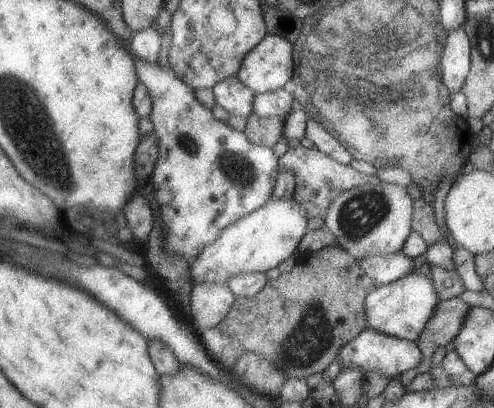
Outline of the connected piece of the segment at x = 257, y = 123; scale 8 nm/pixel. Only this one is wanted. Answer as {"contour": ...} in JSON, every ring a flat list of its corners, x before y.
{"contour":[[252,112,247,116,246,136,252,144,267,146,271,148,285,136,284,119,271,116,268,118,259,117]]}

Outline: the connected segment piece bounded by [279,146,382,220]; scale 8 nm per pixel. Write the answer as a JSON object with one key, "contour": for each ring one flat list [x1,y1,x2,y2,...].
{"contour":[[298,146,295,149,289,149,279,159,280,168,294,173,295,193,293,198,300,205,303,215,309,218,322,218,325,220,331,202,341,192,347,191,352,187,360,185,377,185,382,182,376,174,367,175,356,171,350,165,342,164,327,154,320,152,316,147,305,149]]}

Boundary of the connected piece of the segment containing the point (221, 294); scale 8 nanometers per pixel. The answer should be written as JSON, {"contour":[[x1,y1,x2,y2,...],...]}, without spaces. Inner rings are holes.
{"contour":[[198,283,191,290,191,316,200,332,217,324,230,312,236,295,228,285]]}

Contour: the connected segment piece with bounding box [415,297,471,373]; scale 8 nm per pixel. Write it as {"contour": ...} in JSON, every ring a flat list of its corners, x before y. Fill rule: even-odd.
{"contour":[[459,297,444,299,436,304,425,329,419,339,415,340,422,353,422,362,417,367,419,373,428,372,436,350,454,340,470,307]]}

